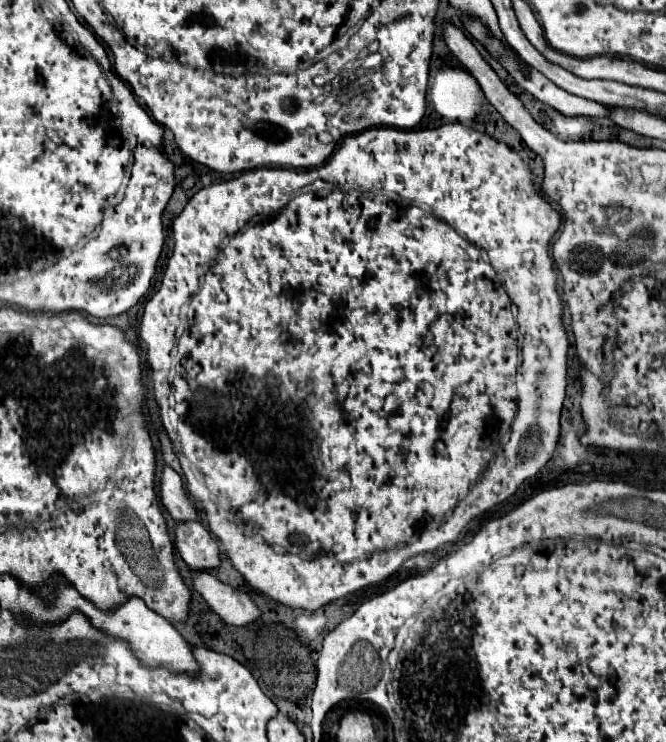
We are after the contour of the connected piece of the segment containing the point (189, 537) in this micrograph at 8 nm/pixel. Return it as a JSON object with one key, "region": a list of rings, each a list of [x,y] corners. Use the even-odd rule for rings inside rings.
{"region":[[[177,523],[175,547],[191,571],[211,571],[221,565],[221,551],[203,523]]]}

